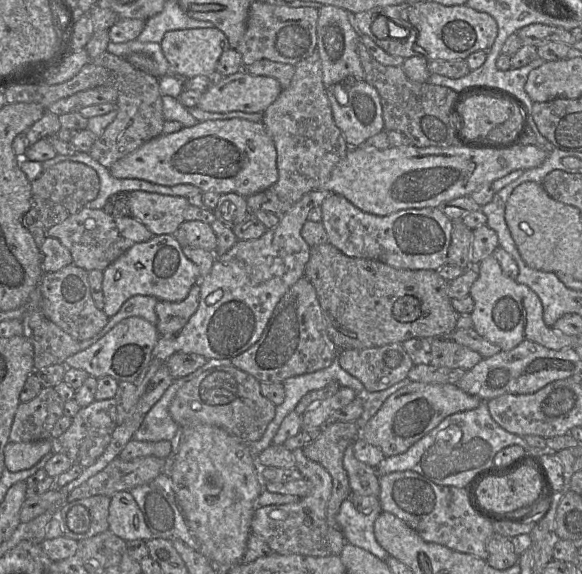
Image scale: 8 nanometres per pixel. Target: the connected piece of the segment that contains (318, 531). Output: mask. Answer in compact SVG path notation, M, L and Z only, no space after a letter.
M302 449L292 451L296 469L311 485L310 493L296 503L257 506L251 521L251 532L261 537L273 552L313 557L330 555L328 542L327 503L332 491L332 477L319 463L308 459Z

